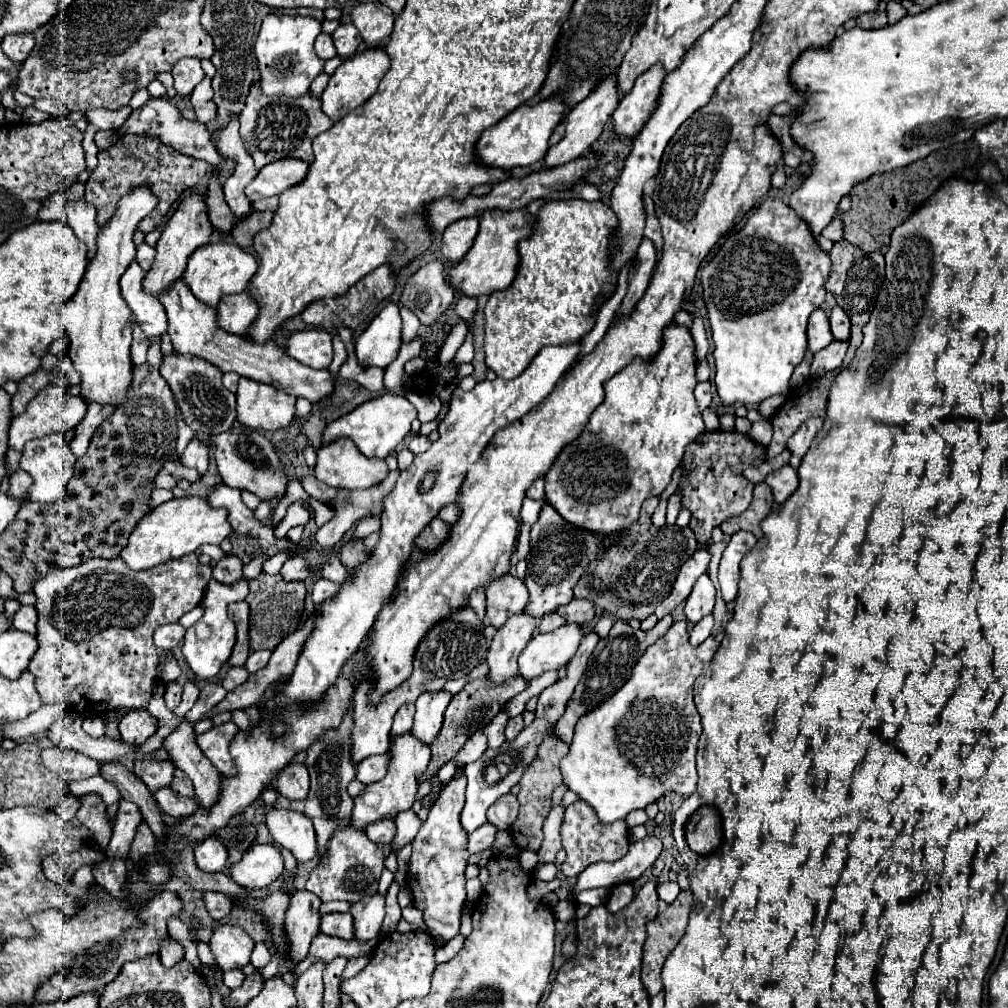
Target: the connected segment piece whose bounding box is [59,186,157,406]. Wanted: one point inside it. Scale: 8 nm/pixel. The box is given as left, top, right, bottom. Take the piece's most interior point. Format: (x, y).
(98, 322)

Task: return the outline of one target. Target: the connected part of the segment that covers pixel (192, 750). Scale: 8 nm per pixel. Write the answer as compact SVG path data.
M183 722L175 732L171 732L163 748L171 754L175 766L183 770L195 786L195 798L197 802L205 808L211 808L219 800L219 784L221 784L221 774L203 758L203 752L199 746L195 746L195 732L189 722Z

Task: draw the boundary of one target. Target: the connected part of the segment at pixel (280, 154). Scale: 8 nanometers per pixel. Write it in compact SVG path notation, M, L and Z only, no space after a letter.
M259 80L251 86L251 94L247 98L245 110L239 114L239 122L241 122L241 130L239 130L241 140L247 152L251 154L257 170L281 158L299 158L311 164L313 138L333 126L333 120L321 110L319 98L311 96L309 92L303 94L301 98L265 96L259 88Z

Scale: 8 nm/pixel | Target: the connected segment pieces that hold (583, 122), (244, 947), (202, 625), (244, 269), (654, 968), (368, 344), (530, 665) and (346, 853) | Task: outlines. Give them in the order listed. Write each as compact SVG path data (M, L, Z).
M609 76L609 78L603 78L603 82L599 82L599 86L595 86L595 90L591 90L591 94L579 102L575 106L575 110L571 110L567 114L567 132L565 132L565 138L551 146L545 154L545 168L553 168L553 166L561 166L561 164L567 164L583 154L587 154L587 150L591 148L591 144L599 138L599 134L603 132L603 126L605 122L611 118L611 114L615 112L619 104L619 88L617 88L617 76Z
M223 924L213 932L209 946L223 970L241 970L251 962L251 950L255 942L243 928Z
M209 580L205 598L203 598L205 616L195 626L191 626L183 638L183 656L185 656L187 664L191 666L191 670L197 674L197 678L209 680L209 678L217 676L221 666L229 660L231 650L235 646L235 624L227 616L227 606L229 606L229 602L237 602L237 598L245 598L245 596L247 596L245 580L239 580L235 586L223 586L215 580Z
M211 242L191 254L183 278L185 278L187 286L191 288L191 292L195 294L195 298L199 298L207 306L215 308L223 294L245 292L249 280L257 272L257 266L259 264L249 250L243 250L241 246L237 246L233 242Z
M683 890L653 922L647 924L647 942L643 948L643 986L649 996L661 992L661 970L665 958L685 934L689 912L693 906L691 890Z
M389 302L357 338L355 354L359 364L387 368L401 346L401 316L399 308Z
M575 624L533 636L519 654L519 676L533 680L547 670L559 670L571 660L581 638L583 630Z
M345 826L333 834L327 862L321 862L319 866L313 868L305 888L315 896L319 896L323 902L329 900L357 902L359 898L373 896L377 892L379 876L385 868L383 862L385 862L385 854L379 846L375 846L361 830L353 826Z

